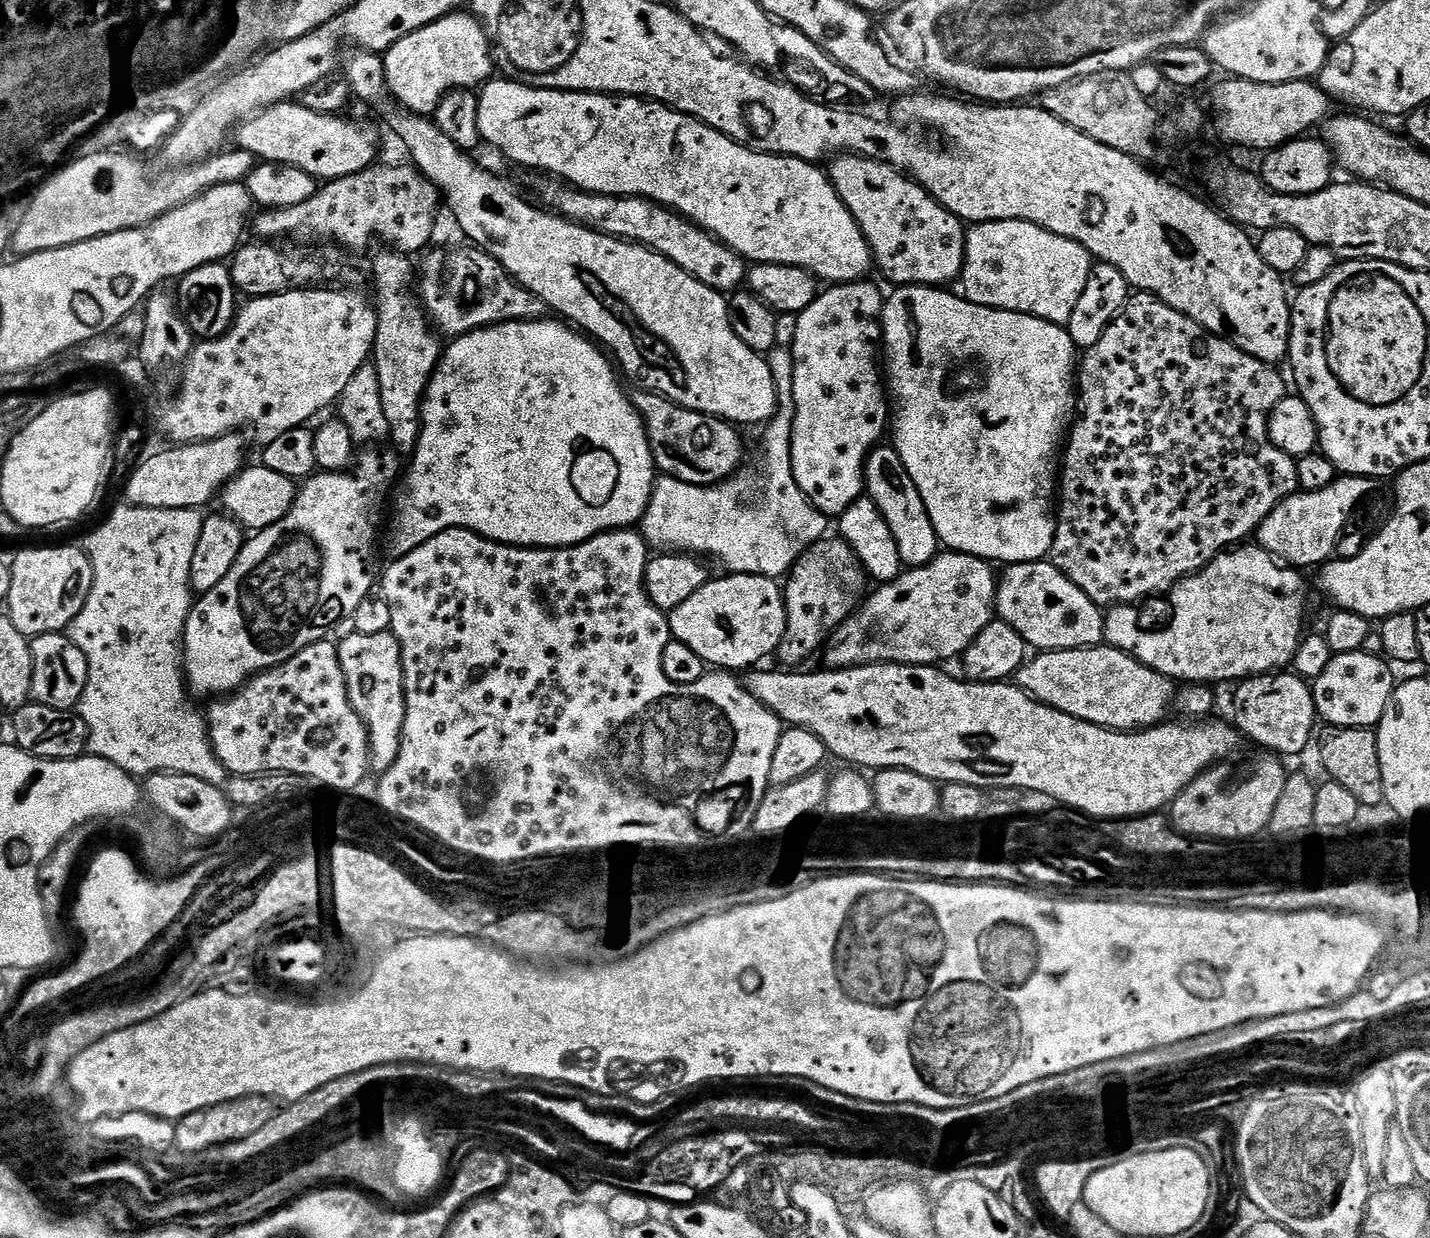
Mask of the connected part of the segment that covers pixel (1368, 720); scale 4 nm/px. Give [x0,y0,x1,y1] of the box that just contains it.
[1310,651,1394,729]

